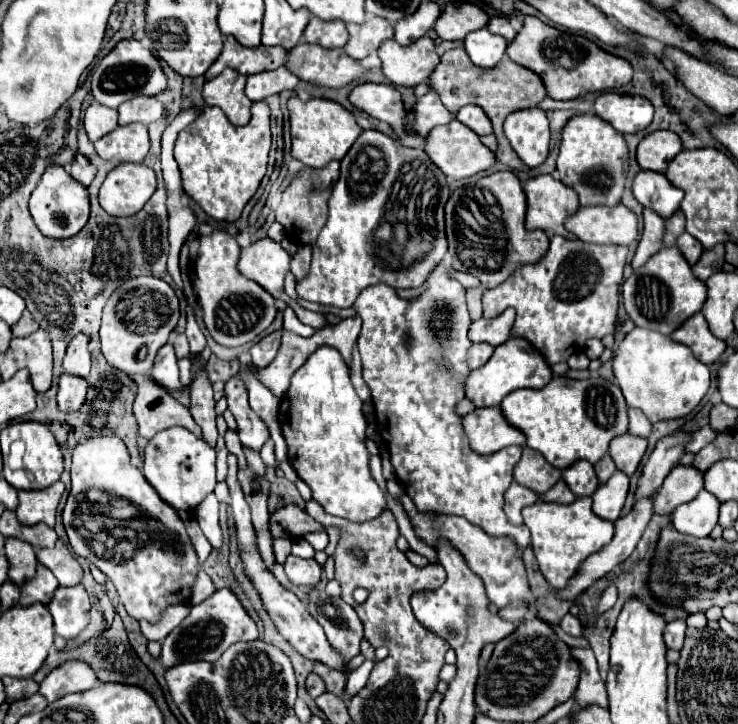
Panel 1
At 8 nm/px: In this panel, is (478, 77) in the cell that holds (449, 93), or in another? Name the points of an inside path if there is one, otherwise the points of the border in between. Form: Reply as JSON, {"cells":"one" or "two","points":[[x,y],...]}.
{"cells":"one","points":[[444,90]]}

